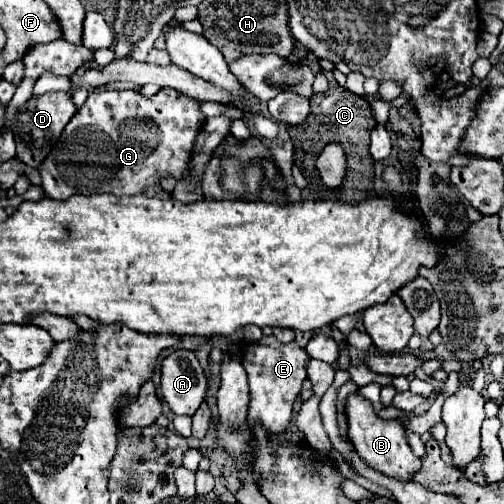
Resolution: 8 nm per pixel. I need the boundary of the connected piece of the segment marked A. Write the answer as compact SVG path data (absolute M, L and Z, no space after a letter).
M176 350L164 358L160 390L174 414L194 416L206 394L206 376L194 352Z

